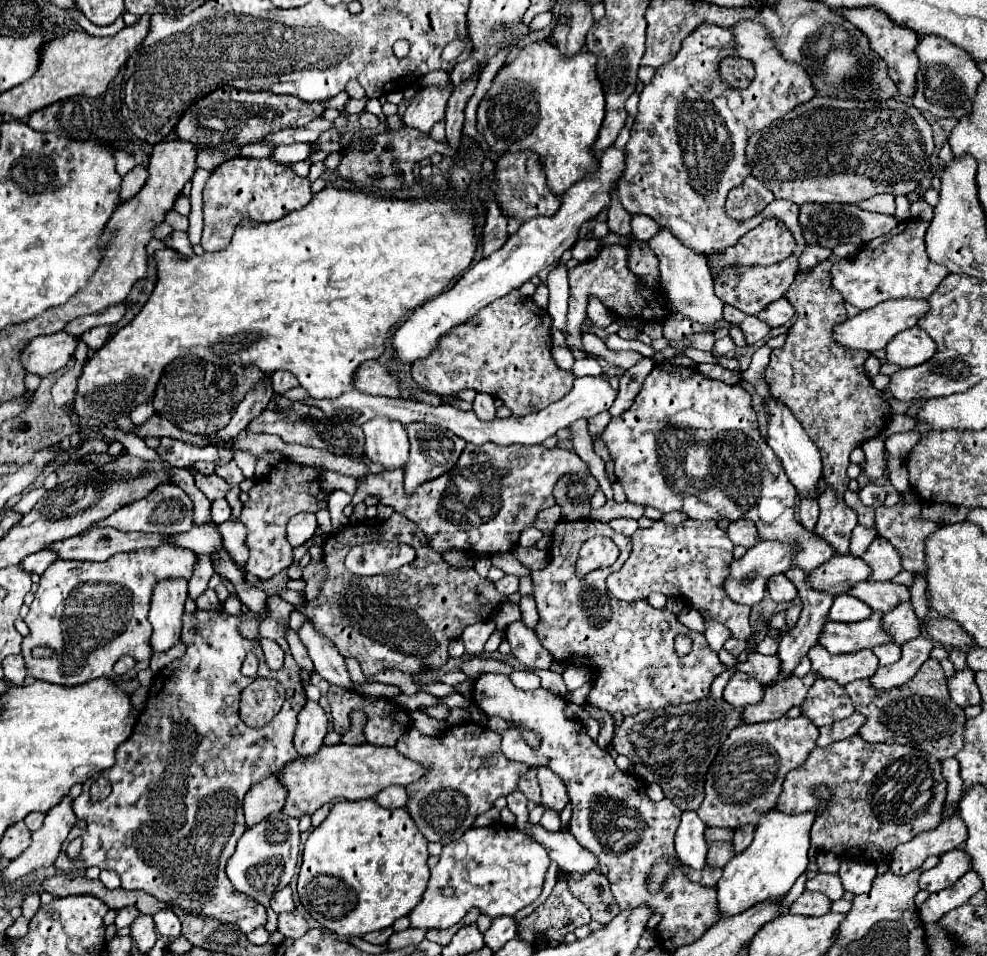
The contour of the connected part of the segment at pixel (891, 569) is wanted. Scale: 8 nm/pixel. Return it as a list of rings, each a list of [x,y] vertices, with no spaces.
[[[883,537],[873,539],[873,543],[863,553],[863,559],[873,569],[873,575],[871,575],[873,581],[891,581],[897,573],[903,571],[901,569],[901,555]]]

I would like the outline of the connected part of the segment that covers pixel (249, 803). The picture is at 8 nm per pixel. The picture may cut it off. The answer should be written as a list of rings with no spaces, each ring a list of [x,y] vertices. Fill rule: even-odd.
[[[275,775],[263,779],[261,783],[253,785],[243,799],[243,813],[245,825],[253,827],[267,819],[271,813],[281,811],[285,805],[285,789],[277,781]]]

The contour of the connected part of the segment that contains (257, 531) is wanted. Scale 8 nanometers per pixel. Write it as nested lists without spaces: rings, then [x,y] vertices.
[[[279,461],[273,473],[261,477],[249,491],[249,501],[243,505],[241,521],[247,525],[247,547],[249,561],[247,573],[259,579],[269,579],[293,563],[293,547],[287,541],[285,525],[301,512],[316,513],[327,505],[327,495],[319,487],[319,475],[315,469],[297,465],[293,461]]]

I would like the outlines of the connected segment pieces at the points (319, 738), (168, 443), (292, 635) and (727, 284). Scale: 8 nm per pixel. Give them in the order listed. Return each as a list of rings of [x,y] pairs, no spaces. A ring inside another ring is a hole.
[[[307,699],[307,703],[303,705],[297,719],[299,719],[299,725],[295,731],[295,749],[299,755],[309,757],[309,755],[317,753],[317,749],[323,745],[329,719],[327,719],[323,707],[311,699]]]
[[[169,437],[161,439],[161,445],[155,449],[163,461],[169,461],[171,465],[177,467],[189,467],[191,463],[197,461],[215,461],[217,449],[211,445],[197,447],[197,445],[185,445],[183,441],[171,441]]]
[[[287,629],[285,639],[287,639],[289,649],[291,649],[291,655],[293,655],[293,659],[299,663],[299,667],[301,667],[301,669],[307,669],[307,671],[311,673],[311,671],[313,671],[313,663],[311,663],[309,655],[307,655],[305,645],[303,645],[303,643],[301,643],[301,639],[297,637],[297,633],[295,633],[293,629]]]
[[[753,19],[731,29],[717,25],[697,27],[683,41],[675,59],[655,71],[655,77],[645,85],[639,99],[639,113],[625,147],[625,169],[617,187],[621,203],[631,215],[645,213],[653,217],[687,247],[703,255],[737,243],[739,237],[765,217],[779,217],[795,235],[797,249],[785,261],[767,267],[733,267],[715,277],[715,295],[749,315],[757,315],[765,305],[783,297],[797,275],[797,257],[805,249],[797,221],[799,205],[793,201],[773,201],[753,219],[739,223],[727,217],[725,197],[751,173],[745,159],[749,135],[813,97],[815,89],[803,67],[787,63],[773,47],[761,23]],[[727,55],[745,57],[755,63],[757,75],[747,89],[733,89],[719,79],[717,65]]]

